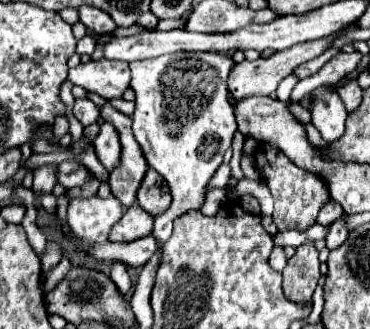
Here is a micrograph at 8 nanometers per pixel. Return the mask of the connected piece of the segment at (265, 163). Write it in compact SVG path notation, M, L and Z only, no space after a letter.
M262 143L256 153L256 167L274 197L272 219L274 219L278 231L286 231L286 229L304 231L304 229L312 227L316 223L316 215L318 215L320 207L326 201L330 201L326 183L320 177L310 175L308 171L302 171L300 167L292 165L278 149L274 149L272 145L266 145L266 143Z

